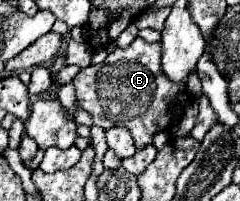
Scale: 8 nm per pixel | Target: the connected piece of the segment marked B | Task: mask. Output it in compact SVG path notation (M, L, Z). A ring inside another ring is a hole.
M135 38L127 50L113 50L101 64L87 66L75 80L77 100L83 110L93 116L93 124L109 130L113 126L129 128L137 150L149 146L157 132L165 132L180 120L185 107L179 105L186 86L171 84L161 68L161 44L149 44Z

